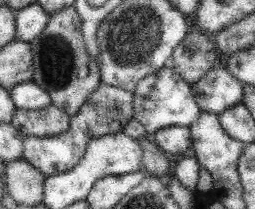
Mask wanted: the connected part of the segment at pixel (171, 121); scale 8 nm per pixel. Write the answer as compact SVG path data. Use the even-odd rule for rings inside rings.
M168 64L138 81L133 92L132 121L140 123L147 133L166 127L189 127L200 114L196 101L192 86Z

